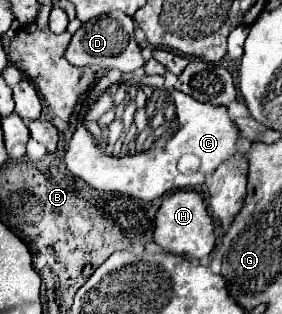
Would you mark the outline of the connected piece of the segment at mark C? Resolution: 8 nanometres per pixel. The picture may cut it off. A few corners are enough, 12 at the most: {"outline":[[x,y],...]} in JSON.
{"outline":[[169,91],[175,125],[149,151],[99,151],[82,118],[67,169],[97,191],[155,201],[197,189],[239,131],[227,107]]}

